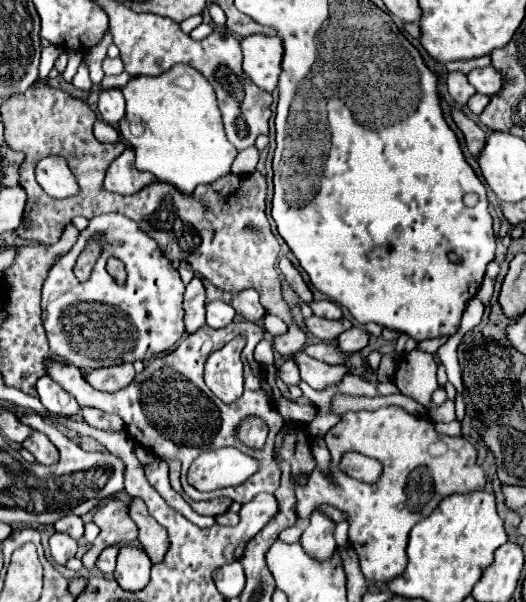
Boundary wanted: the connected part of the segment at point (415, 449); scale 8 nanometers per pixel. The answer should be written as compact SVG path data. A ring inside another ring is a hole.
M388 406L388 408L378 408L378 410L350 410L342 414L342 420L330 428L330 432L326 432L324 436L326 446L330 450L330 476L332 480L328 480L328 474L324 474L320 470L320 466L314 468L314 472L310 474L310 480L304 488L296 488L296 514L300 520L306 520L316 504L332 504L334 508L342 510L346 514L346 522L350 524L348 528L348 542L352 544L354 552L358 554L360 560L360 568L362 574L366 576L368 582L378 582L384 584L396 576L400 576L406 568L408 556L406 556L406 544L408 544L408 534L410 530L422 520L426 518L432 508L438 508L438 504L442 502L442 498L452 496L452 494L466 494L466 492L476 492L476 490L484 490L486 484L486 476L484 470L478 466L478 456L476 456L476 448L462 436L452 438L452 436L444 436L438 434L434 430L434 422L430 422L424 416L414 416L408 414L406 410L398 408L398 406ZM348 450L356 450L360 454L366 454L370 458L376 458L382 464L382 476L376 484L364 484L364 482L356 482L350 476L344 476L344 472L338 468L338 460L342 460L342 454L346 454Z

